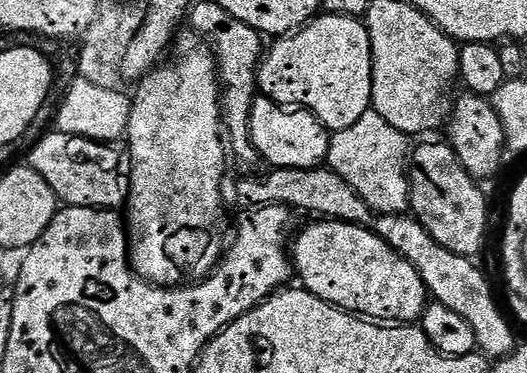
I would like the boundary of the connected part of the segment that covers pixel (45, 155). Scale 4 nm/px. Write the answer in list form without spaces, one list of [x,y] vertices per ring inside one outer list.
[[[51,129],[38,144],[30,151],[28,166],[56,193],[59,204],[67,207],[96,207],[99,209],[118,209],[124,203],[124,175],[118,170],[123,170],[124,155],[117,151],[117,146],[111,145],[106,141],[96,139],[82,139],[79,135],[65,135],[63,131]]]

